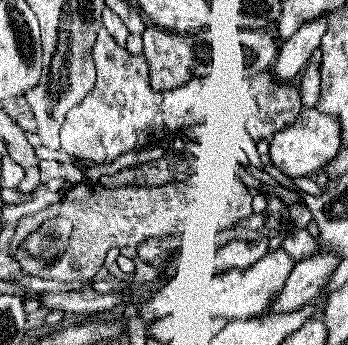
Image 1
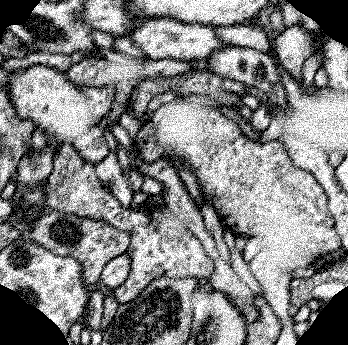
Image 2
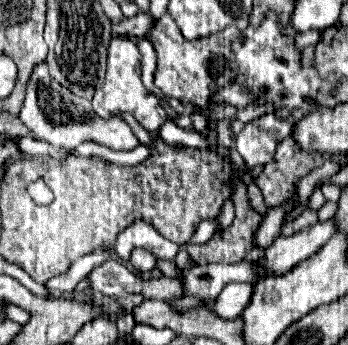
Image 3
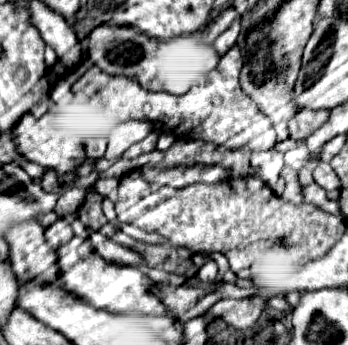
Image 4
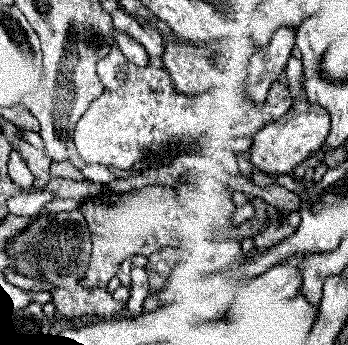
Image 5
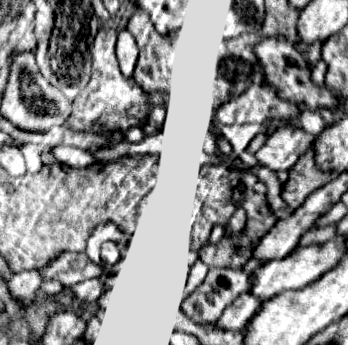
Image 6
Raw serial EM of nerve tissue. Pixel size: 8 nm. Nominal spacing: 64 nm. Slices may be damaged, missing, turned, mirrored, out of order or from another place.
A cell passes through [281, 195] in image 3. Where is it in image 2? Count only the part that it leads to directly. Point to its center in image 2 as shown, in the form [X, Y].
[99, 101]

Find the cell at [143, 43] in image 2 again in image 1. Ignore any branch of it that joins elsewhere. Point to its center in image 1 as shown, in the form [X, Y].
[240, 294]

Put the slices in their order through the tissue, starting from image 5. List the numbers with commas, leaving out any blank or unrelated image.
5, 1, 4, 2, 6, 3

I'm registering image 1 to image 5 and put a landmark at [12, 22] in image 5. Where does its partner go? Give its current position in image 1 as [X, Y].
[11, 5]

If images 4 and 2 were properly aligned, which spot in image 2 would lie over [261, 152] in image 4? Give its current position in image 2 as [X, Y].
[220, 248]

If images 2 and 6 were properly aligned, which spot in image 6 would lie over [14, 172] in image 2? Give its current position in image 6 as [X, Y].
[322, 78]

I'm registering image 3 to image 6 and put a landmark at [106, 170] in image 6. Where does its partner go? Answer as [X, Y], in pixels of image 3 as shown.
[133, 176]

